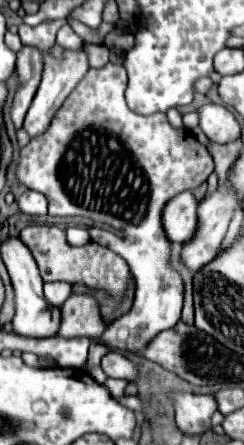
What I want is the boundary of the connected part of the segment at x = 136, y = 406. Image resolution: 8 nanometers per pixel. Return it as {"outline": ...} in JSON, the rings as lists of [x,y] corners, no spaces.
{"outline":[[[120,396],[120,398],[116,398],[116,402],[120,402],[122,406],[126,406],[126,408],[130,408],[130,410],[140,410],[140,412],[144,412],[144,404],[142,404],[142,400],[138,398],[138,396]]]}

